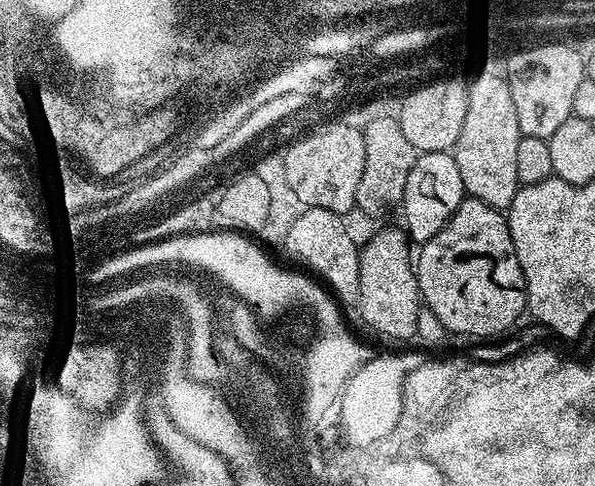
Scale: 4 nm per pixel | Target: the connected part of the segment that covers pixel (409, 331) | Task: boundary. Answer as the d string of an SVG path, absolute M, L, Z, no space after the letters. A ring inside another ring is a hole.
M404 228L385 229L374 235L359 252L359 296L355 308L381 337L405 341L417 337L417 320L423 312L421 292L417 286L415 261L409 257L411 242Z

